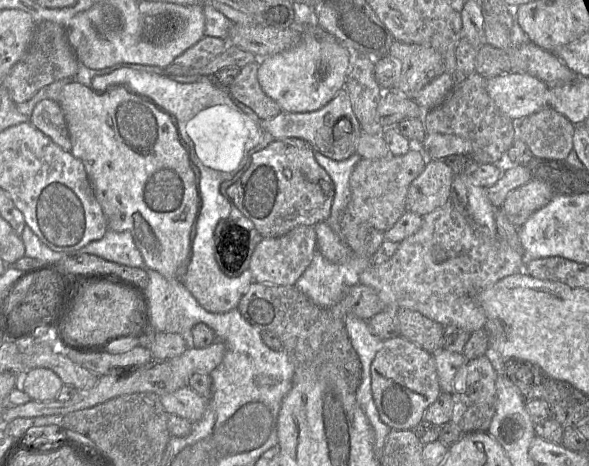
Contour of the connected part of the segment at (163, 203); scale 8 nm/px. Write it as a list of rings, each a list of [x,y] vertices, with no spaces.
[[[75,79],[68,81],[62,88],[59,95],[58,103],[64,114],[68,133],[71,141],[71,154],[79,159],[85,168],[88,180],[100,204],[102,211],[106,217],[109,230],[123,232],[128,231],[131,233],[134,243],[141,253],[145,265],[159,272],[167,279],[180,278],[181,268],[188,262],[192,241],[195,234],[195,222],[200,209],[200,197],[198,191],[198,183],[201,177],[199,168],[191,162],[190,154],[183,144],[177,126],[173,117],[166,111],[156,106],[152,101],[146,99],[124,86],[113,86],[105,92],[96,92],[92,88],[86,87],[77,82]]]

